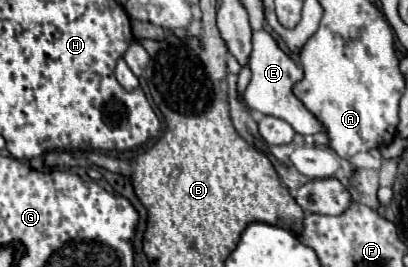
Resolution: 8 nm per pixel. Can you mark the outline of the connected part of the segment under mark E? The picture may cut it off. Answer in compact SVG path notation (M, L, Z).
M254 31L252 35L252 53L250 53L250 69L252 69L252 79L244 91L244 101L250 105L250 109L260 111L270 117L284 119L286 123L292 125L292 129L298 135L314 135L324 131L322 123L302 105L302 101L292 93L294 83L302 79L302 71L298 65L278 47L274 37L270 33Z

